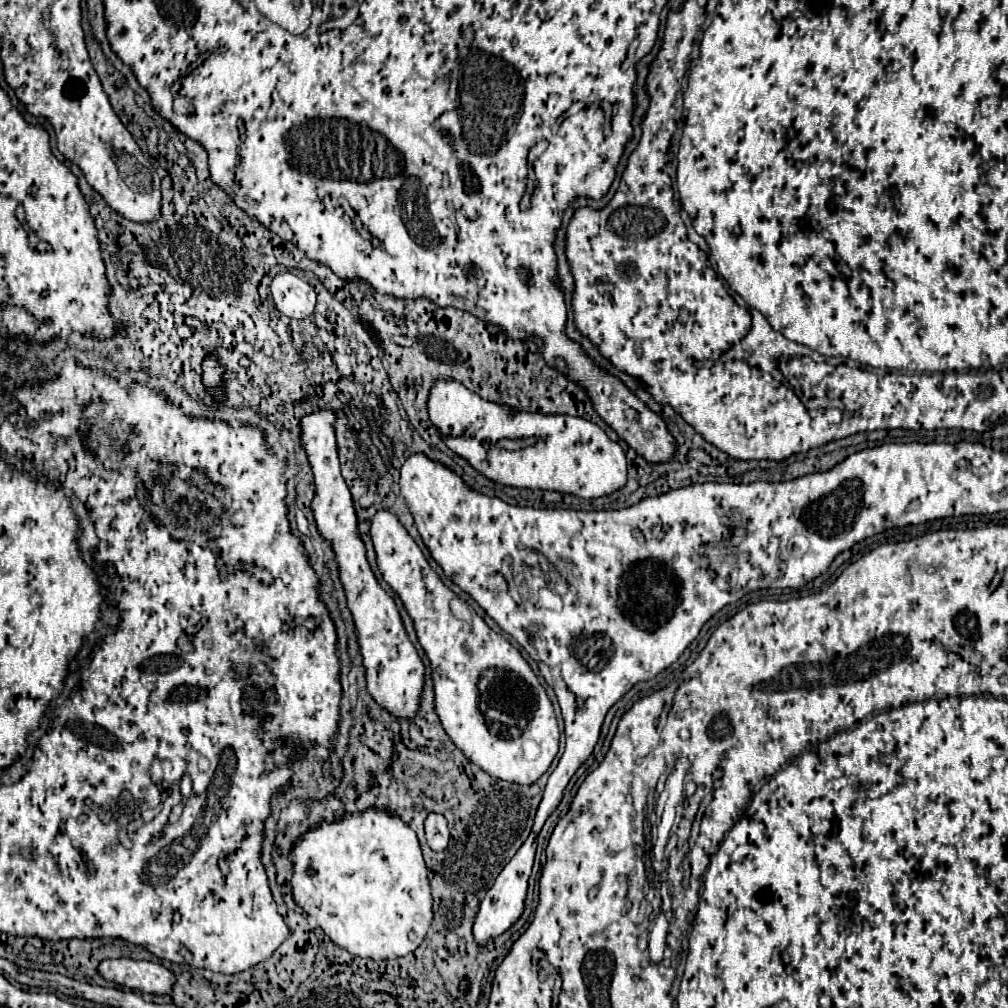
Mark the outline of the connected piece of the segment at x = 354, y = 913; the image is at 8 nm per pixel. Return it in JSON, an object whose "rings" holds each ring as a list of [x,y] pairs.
{"rings":[[[366,808],[362,812],[346,812],[340,820],[324,820],[320,822],[316,828],[306,830],[298,842],[292,846],[290,854],[288,854],[290,862],[292,862],[292,894],[294,894],[294,902],[308,914],[312,916],[318,926],[324,930],[324,934],[338,946],[346,948],[350,954],[360,956],[360,958],[372,958],[372,960],[386,960],[386,958],[400,958],[406,956],[408,952],[414,952],[422,938],[426,936],[428,928],[430,928],[430,920],[432,920],[432,898],[430,898],[430,884],[428,884],[428,870],[422,858],[422,848],[418,842],[416,832],[402,822],[398,816],[390,816],[388,810],[384,808]]]}

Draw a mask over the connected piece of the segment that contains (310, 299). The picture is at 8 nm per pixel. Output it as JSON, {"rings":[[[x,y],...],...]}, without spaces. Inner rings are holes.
{"rings":[[[288,272],[278,274],[272,280],[270,290],[272,290],[274,304],[276,304],[278,312],[284,316],[302,320],[314,312],[316,294],[306,280],[294,276],[294,274],[288,274]]]}

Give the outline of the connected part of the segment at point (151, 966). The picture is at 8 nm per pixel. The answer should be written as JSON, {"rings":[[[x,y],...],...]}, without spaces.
{"rings":[[[102,960],[98,974],[118,986],[148,994],[168,994],[174,984],[174,974],[168,968],[146,960]]]}

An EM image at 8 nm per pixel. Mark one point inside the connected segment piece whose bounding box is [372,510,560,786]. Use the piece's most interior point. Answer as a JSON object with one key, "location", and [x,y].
{"location":[489,701]}

